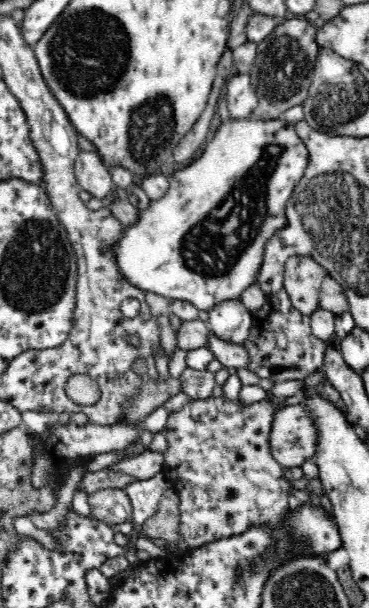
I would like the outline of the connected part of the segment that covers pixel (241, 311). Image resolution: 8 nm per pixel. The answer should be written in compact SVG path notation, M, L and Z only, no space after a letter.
M235 297L215 303L208 310L207 324L216 336L243 346L245 338L249 336L251 319L252 313L245 303L240 297Z

